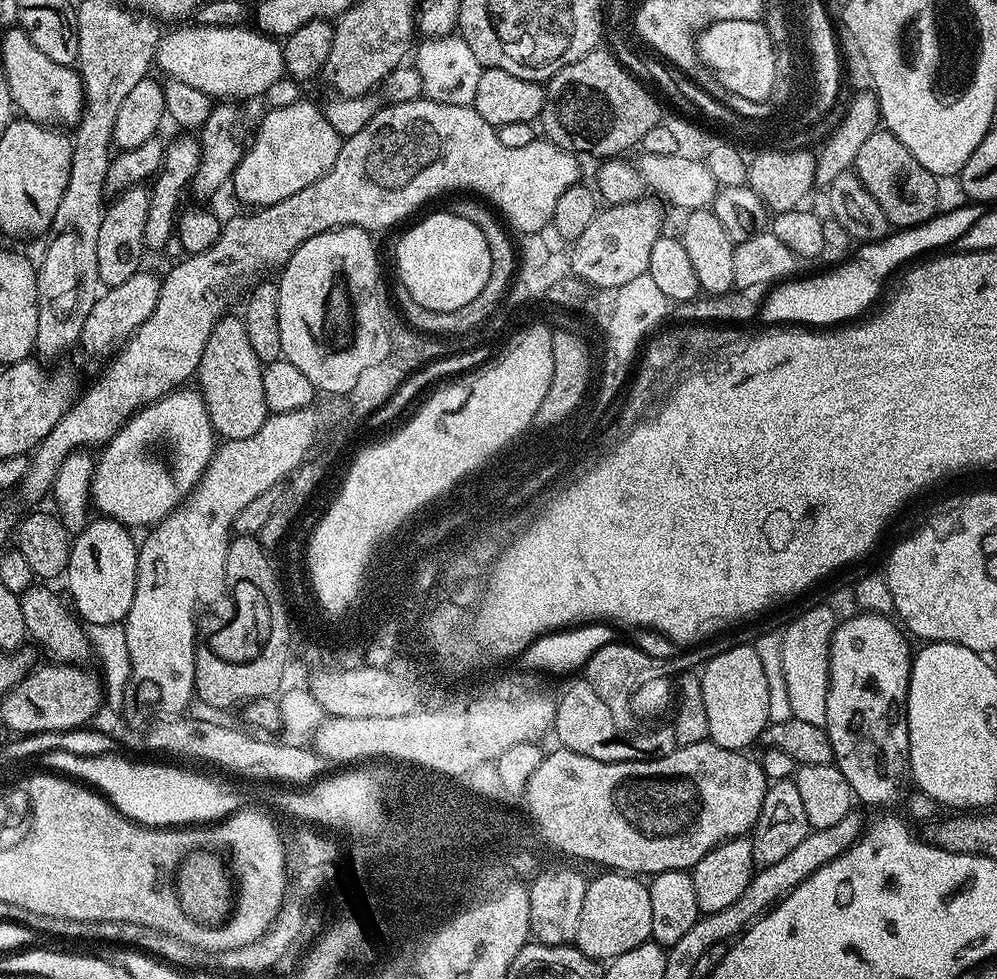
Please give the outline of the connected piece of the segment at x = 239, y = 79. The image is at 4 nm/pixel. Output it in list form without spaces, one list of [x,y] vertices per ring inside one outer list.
[[[196,24],[192,28],[180,28],[184,26],[176,26],[173,32],[165,31],[160,37],[160,43],[156,45],[156,56],[154,59],[155,67],[161,68],[167,79],[177,80],[178,82],[186,82],[189,86],[194,86],[197,90],[202,90],[202,94],[213,98],[223,98],[228,102],[241,102],[240,100],[248,100],[251,96],[260,96],[263,92],[268,92],[280,79],[285,79],[286,73],[284,70],[284,50],[279,39],[273,38],[259,30],[253,30],[248,26],[237,26],[235,28],[215,28],[214,26],[202,26]]]

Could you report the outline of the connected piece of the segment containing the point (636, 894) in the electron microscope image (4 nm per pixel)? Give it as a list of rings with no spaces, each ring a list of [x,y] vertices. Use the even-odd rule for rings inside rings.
[[[604,870],[599,874],[601,876],[587,881],[574,946],[592,960],[611,962],[626,954],[626,950],[649,943],[652,934],[650,894],[648,884],[640,881],[643,879],[639,875],[615,870]]]

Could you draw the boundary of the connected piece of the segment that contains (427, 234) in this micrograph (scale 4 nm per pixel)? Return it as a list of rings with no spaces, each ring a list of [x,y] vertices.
[[[447,210],[436,212],[425,220],[420,220],[396,244],[396,272],[400,275],[399,283],[410,290],[410,298],[418,302],[418,306],[426,306],[426,310],[458,310],[458,306],[466,306],[471,302],[482,286],[490,278],[492,259],[490,246],[486,246],[486,238],[482,238],[482,230],[474,226],[474,222],[466,222],[466,218],[458,218]]]

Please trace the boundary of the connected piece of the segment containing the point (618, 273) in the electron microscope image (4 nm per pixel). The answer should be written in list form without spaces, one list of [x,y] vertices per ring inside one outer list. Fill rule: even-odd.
[[[641,198],[629,204],[616,204],[597,211],[594,222],[582,233],[582,238],[571,241],[571,275],[587,276],[593,289],[617,290],[633,281],[638,275],[647,273],[650,250],[662,235],[664,212],[655,199]]]

